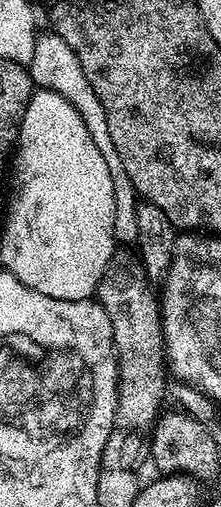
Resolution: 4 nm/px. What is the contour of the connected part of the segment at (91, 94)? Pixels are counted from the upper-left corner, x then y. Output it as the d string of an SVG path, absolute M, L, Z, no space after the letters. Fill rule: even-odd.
M48 30L48 33L40 35L30 56L30 64L27 65L27 72L30 74L30 80L33 81L37 89L50 89L62 98L75 106L77 112L84 120L84 126L88 129L88 134L96 146L105 165L107 165L108 174L110 174L113 188L113 198L116 203L115 213L113 215L113 234L117 243L130 245L136 242L136 210L138 209L138 195L132 186L131 179L128 178L124 170L123 162L120 161L120 154L116 153L116 146L113 145L112 136L108 131L108 120L106 108L96 92L92 90L91 83L88 82L87 75L84 74L83 66L80 60L70 46L60 36Z

